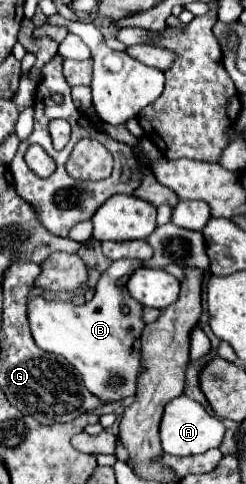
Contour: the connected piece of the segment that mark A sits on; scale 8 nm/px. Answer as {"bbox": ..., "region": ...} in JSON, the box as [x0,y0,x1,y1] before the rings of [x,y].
{"bbox":[160,395,226,455],"region":[[[180,395],[166,405],[164,417],[160,423],[162,449],[164,453],[170,453],[170,455],[200,455],[200,453],[206,453],[208,449],[218,449],[224,439],[224,433],[226,433],[226,427],[222,425],[222,421],[212,417],[198,401],[186,395]]]}

